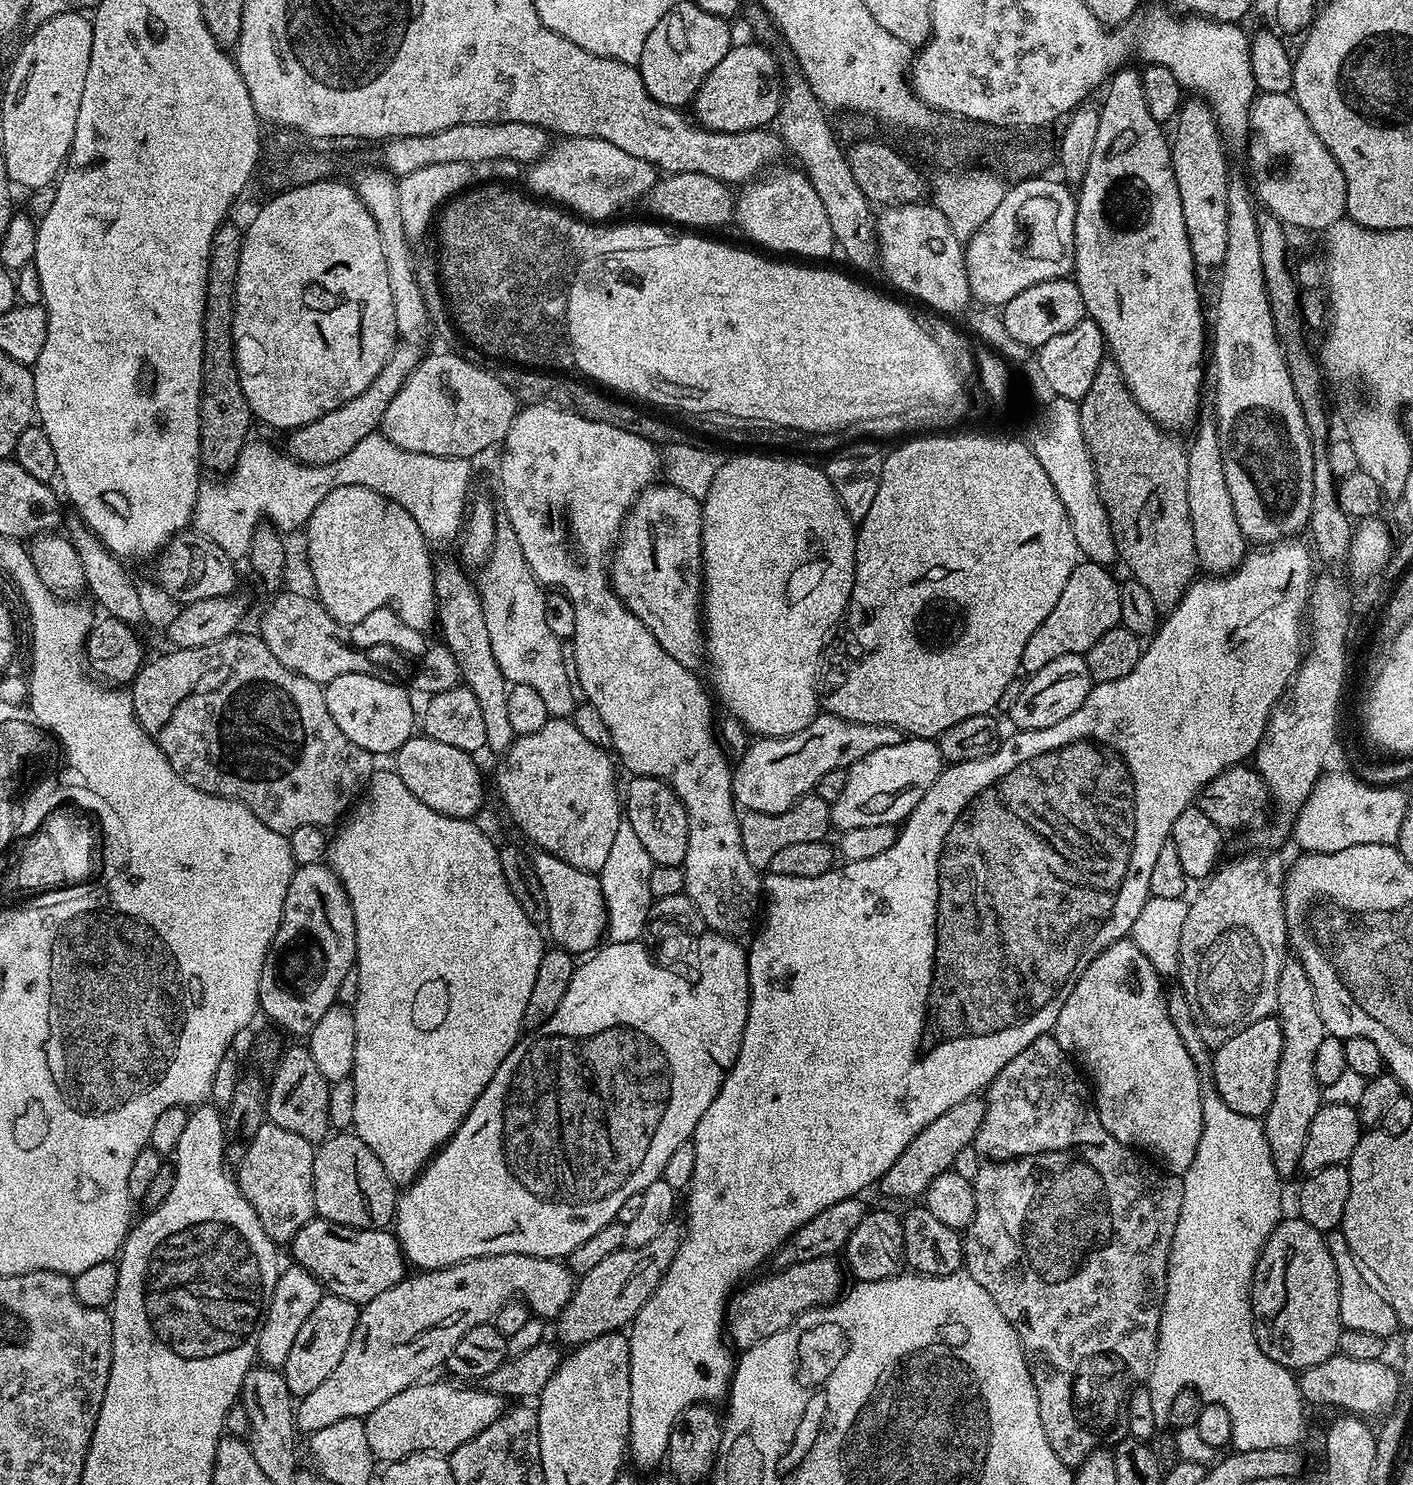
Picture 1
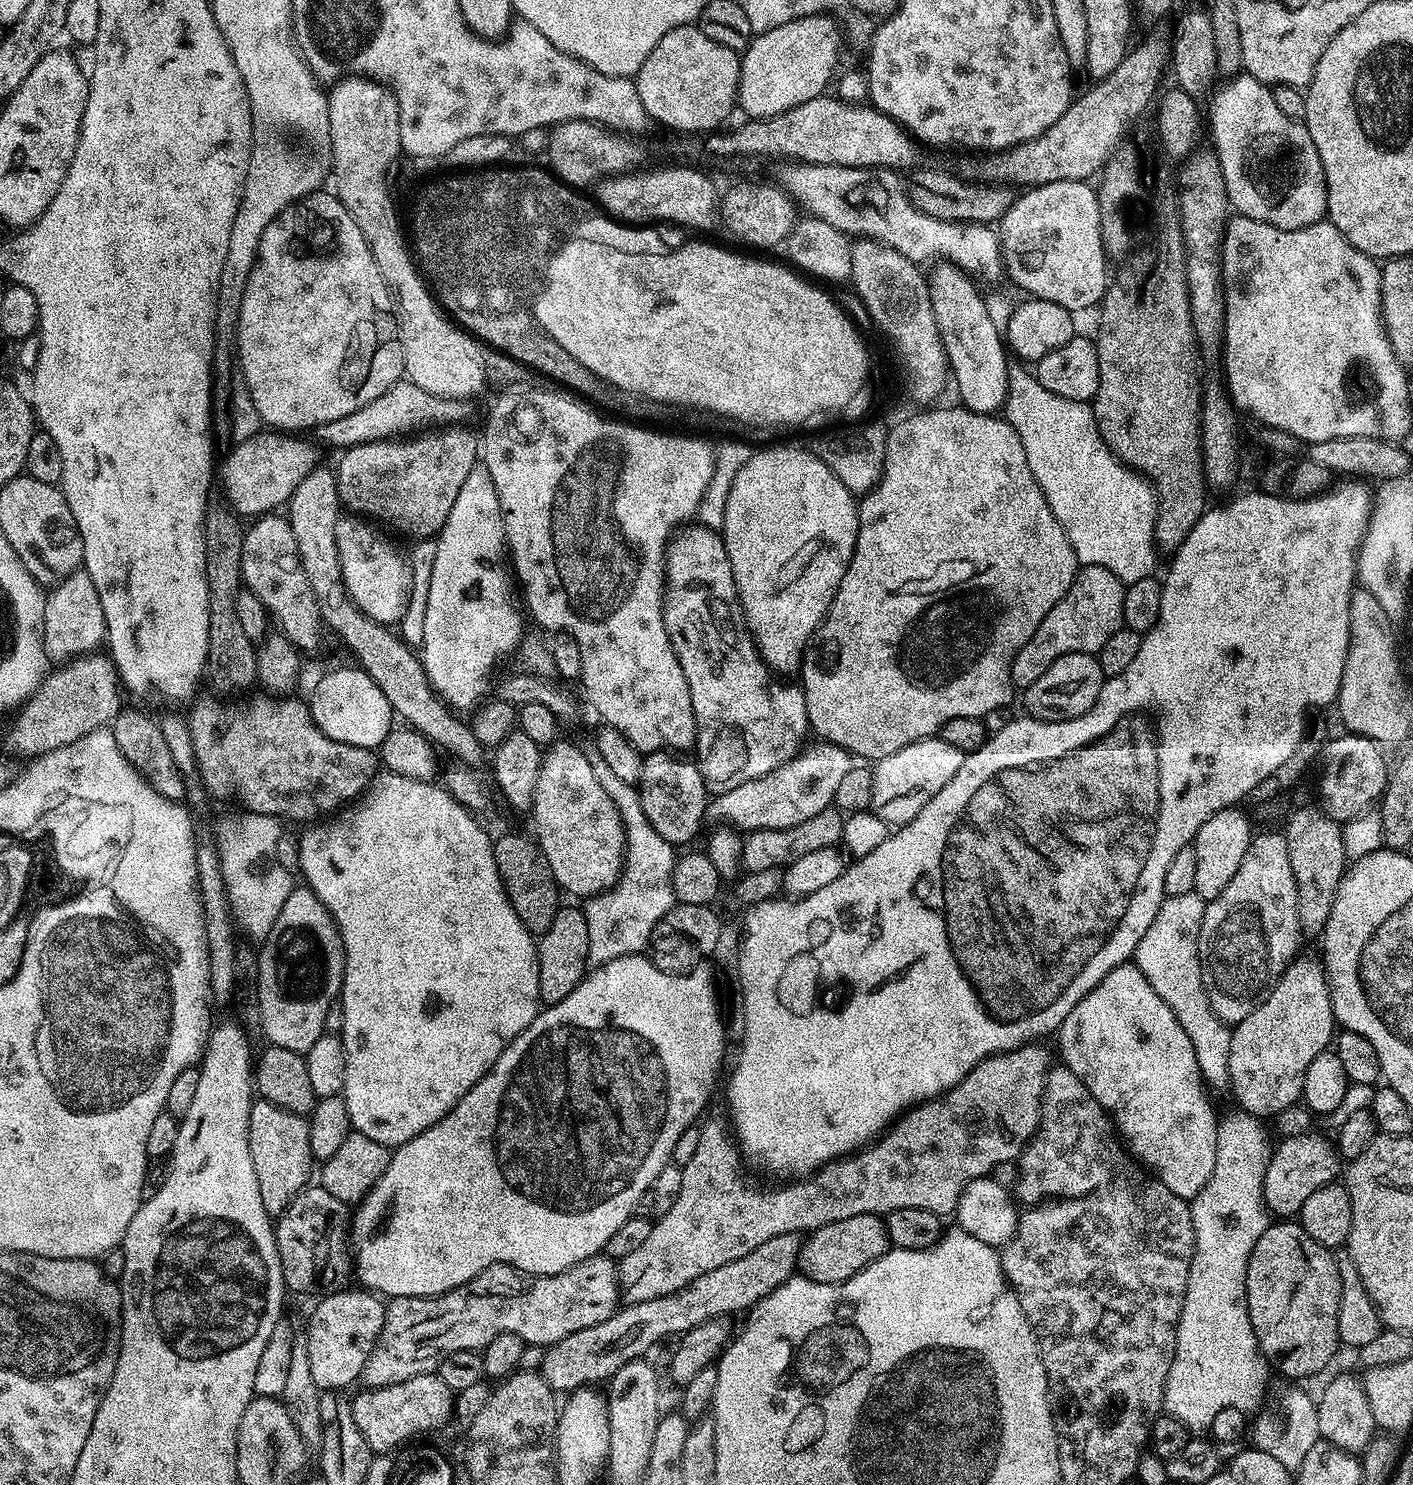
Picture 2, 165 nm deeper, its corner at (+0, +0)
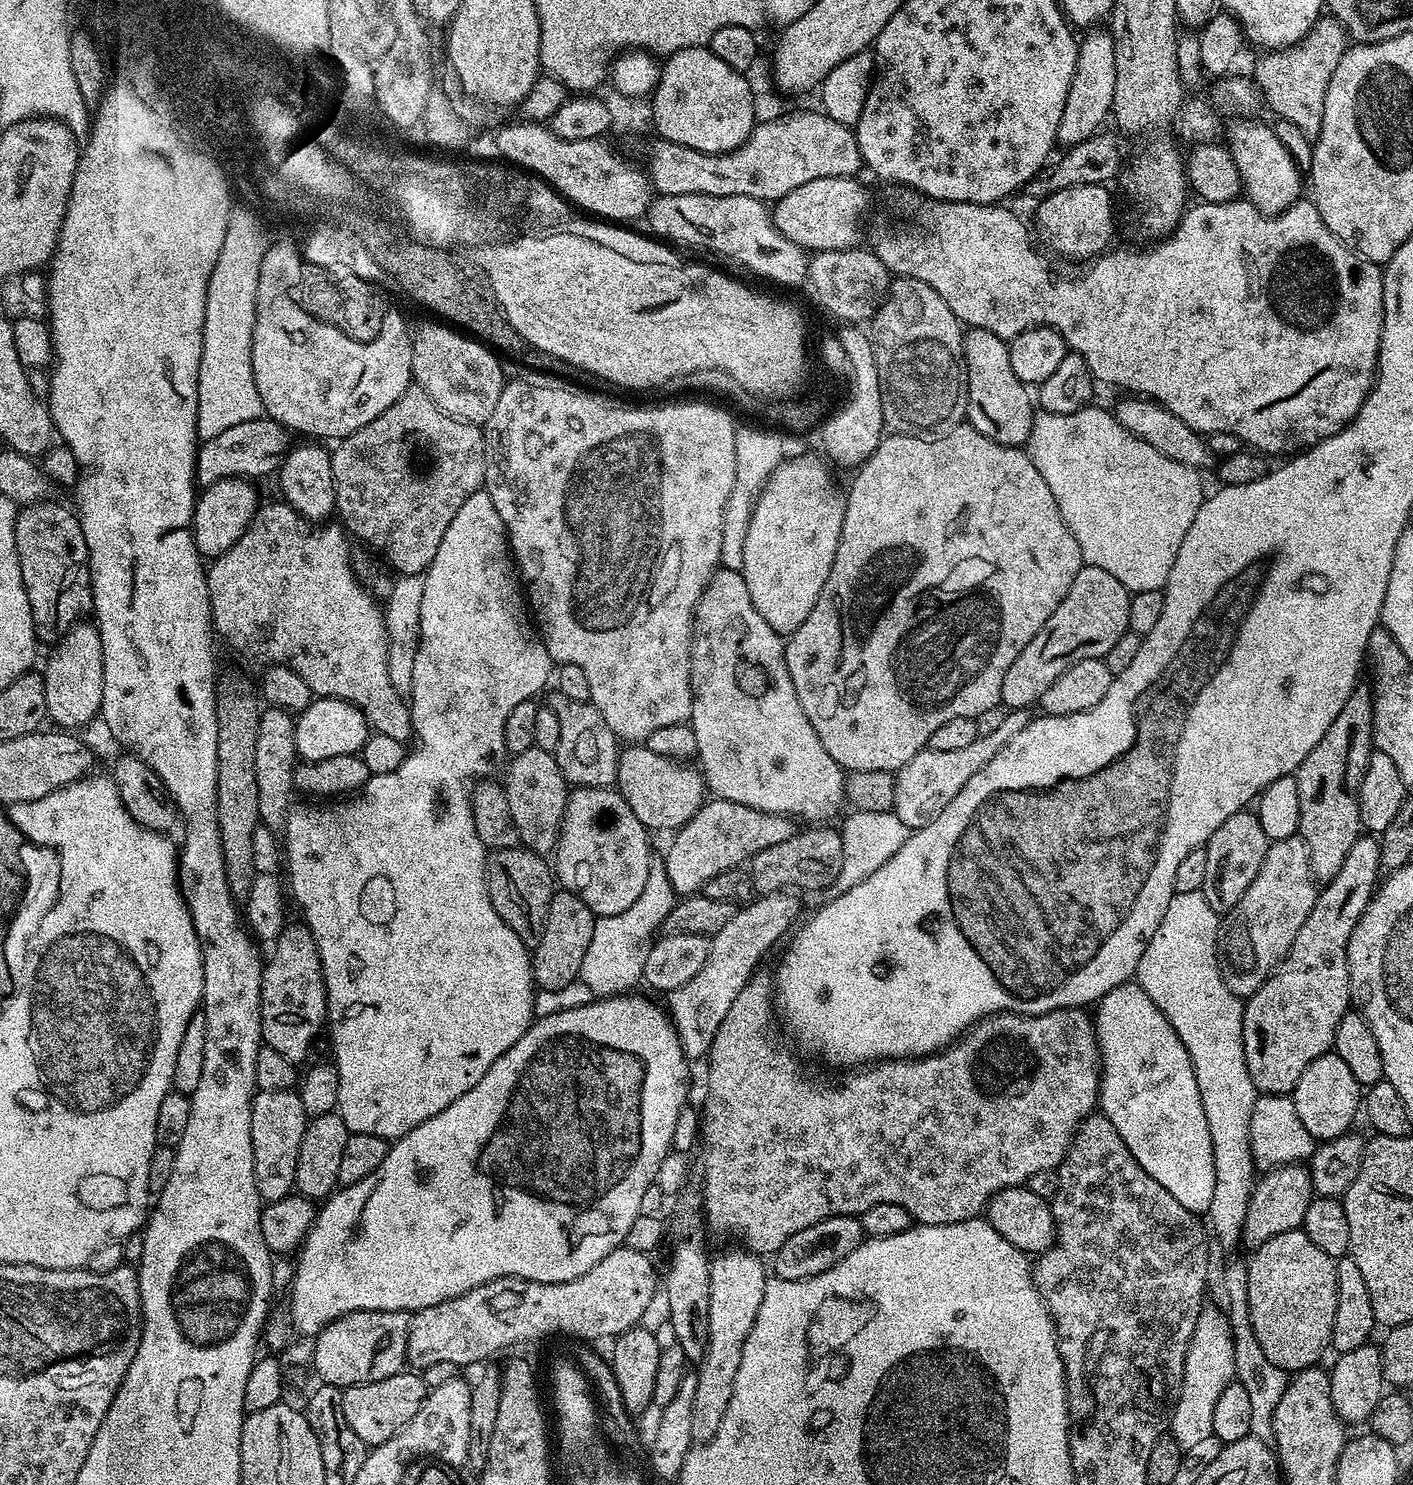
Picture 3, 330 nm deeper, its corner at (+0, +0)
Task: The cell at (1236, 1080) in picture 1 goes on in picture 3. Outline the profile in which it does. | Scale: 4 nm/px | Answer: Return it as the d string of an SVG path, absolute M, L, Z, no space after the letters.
M1372 834L1361 835L1360 839L1354 842L1354 846L1350 846L1350 854L1346 854L1346 862L1342 862L1342 870L1338 870L1338 874L1334 874L1334 878L1327 881L1319 889L1314 902L1314 910L1310 910L1310 915L1306 918L1306 922L1302 922L1302 930L1298 930L1298 938L1294 938L1294 946L1290 946L1289 952L1285 954L1284 959L1277 965L1272 975L1264 981L1262 987L1253 993L1252 996L1247 997L1244 1004L1242 1042L1245 1048L1246 1069L1249 1070L1250 1078L1254 1082L1257 1093L1267 1094L1272 1098L1280 1098L1285 1094L1291 1093L1292 1087L1298 1082L1298 1078L1302 1078L1302 1070L1306 1070L1306 1066L1310 1066L1310 1062L1314 1062L1314 1058L1333 1051L1332 1043L1334 1042L1334 1034L1338 1030L1338 1022L1342 1022L1342 1018L1350 1010L1350 1001L1352 999L1350 994L1350 974L1348 973L1348 943L1350 942L1350 934L1354 934L1354 926L1358 926L1358 918L1362 918L1366 906L1372 901L1372 893L1376 891L1381 876L1380 841Z

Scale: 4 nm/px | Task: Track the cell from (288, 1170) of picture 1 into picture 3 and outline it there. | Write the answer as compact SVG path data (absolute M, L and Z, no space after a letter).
M299 1091L262 1092L252 1098L250 1142L254 1154L254 1178L261 1201L271 1202L293 1195L296 1186L298 1150L302 1146L309 1117L302 1106Z

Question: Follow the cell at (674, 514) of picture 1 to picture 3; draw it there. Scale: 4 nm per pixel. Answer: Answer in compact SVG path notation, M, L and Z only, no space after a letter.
M723 566L717 568L696 605L690 654L690 723L694 730L698 768L713 797L769 812L772 816L791 816L800 822L832 822L840 807L846 804L846 772L826 754L826 746L818 742L814 726L810 726L810 718L806 718L806 710L802 710L802 702L798 702L786 666L784 645L781 633L775 632L766 618L754 610L743 575Z

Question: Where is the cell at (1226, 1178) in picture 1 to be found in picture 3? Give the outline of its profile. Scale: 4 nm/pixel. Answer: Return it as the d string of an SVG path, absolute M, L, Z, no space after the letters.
M1205 1306L1200 1309L1200 1317L1186 1350L1184 1381L1176 1404L1172 1407L1170 1433L1183 1449L1202 1442L1202 1438L1213 1436L1214 1405L1218 1403L1222 1390L1226 1390L1226 1386L1233 1383L1235 1375L1234 1342L1227 1315L1221 1309L1219 1312L1216 1308Z

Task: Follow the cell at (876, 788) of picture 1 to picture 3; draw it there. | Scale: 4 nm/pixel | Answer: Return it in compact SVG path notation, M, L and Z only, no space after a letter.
M1013 708L1006 711L1005 718L994 734L980 736L970 742L966 750L925 748L923 752L914 754L914 758L910 758L910 762L906 762L906 766L902 766L899 772L895 773L892 811L910 830L929 824L952 801L954 794L958 794L958 790L962 790L962 786L966 786L966 782L970 782L970 778L974 778L974 774L978 774L978 770L982 770L982 766L986 766L986 762L990 762L990 758L994 758L994 754L998 754L998 750L1002 750L1002 746L1006 746L1006 742L1010 742L1014 734L1018 734L1018 730L1028 725L1029 719L1029 709Z

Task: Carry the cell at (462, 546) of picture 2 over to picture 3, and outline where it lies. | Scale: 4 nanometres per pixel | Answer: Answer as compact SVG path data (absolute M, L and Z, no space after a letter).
M487 491L470 494L470 498L462 502L458 514L454 514L450 526L446 529L446 534L442 534L438 554L434 554L434 562L427 572L423 573L423 578L426 591L422 597L420 645L414 658L414 686L410 697L416 749L413 752L411 749L405 755L398 770L390 774L369 775L364 787L351 798L325 803L328 804L325 808L319 808L316 804L293 807L282 828L288 880L292 883L290 896L300 903L300 908L304 911L302 920L314 938L324 971L324 985L328 995L326 1020L330 1028L332 1024L331 1059L338 1074L337 1109L346 1122L349 1133L374 1134L389 1142L395 1142L410 1130L422 1126L422 1122L446 1110L446 1106L450 1106L454 1098L462 1098L466 1090L478 1086L482 1074L486 1074L486 1070L494 1066L498 1057L510 1050L510 1046L514 1046L514 1042L518 1042L518 1038L522 1038L522 1034L526 1034L526 1030L532 1025L536 998L530 950L524 945L522 938L518 938L518 934L514 934L514 930L510 930L510 926L506 926L506 922L498 918L498 910L494 910L488 897L488 883L484 873L486 849L478 838L478 830L474 830L472 797L469 785L464 785L464 780L470 779L472 772L491 773L488 771L492 768L492 756L505 751L504 731L506 718L510 718L510 710L514 710L518 702L539 697L539 692L550 684L554 676L553 658L546 650L539 631L534 627L526 596L522 591L522 581L508 547L508 534Z

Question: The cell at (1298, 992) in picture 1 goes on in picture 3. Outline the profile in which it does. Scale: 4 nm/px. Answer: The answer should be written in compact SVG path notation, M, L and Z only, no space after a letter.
M1357 685L1341 713L1322 734L1322 742L1306 754L1294 775L1298 782L1299 836L1306 842L1312 878L1327 882L1342 870L1350 846L1362 835L1360 822L1360 784L1374 750L1371 689Z

